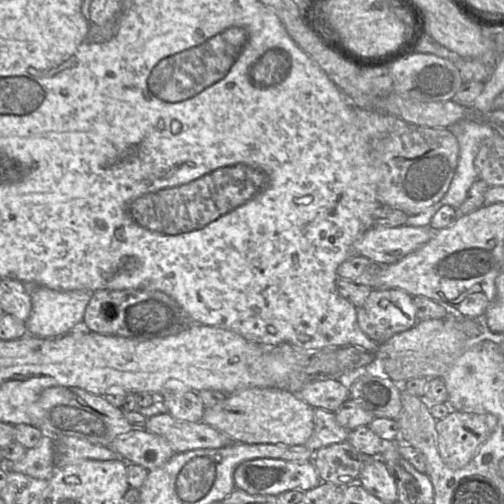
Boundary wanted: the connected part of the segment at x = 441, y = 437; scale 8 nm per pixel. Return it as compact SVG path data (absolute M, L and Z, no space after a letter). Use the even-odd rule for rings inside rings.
M450 411L448 416L436 422L437 448L443 462L451 469L465 467L494 432L497 422L497 417L491 413Z

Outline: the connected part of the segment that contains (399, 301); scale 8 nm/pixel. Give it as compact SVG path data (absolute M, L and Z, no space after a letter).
M401 289L372 290L365 303L356 310L361 330L379 345L395 334L409 330L419 321L414 298Z

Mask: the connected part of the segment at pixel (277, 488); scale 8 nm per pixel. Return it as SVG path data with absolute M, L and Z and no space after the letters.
M257 458L241 463L235 469L233 479L235 488L241 489L248 494L271 496L278 496L290 490L306 492L322 483L313 460L294 462L273 458Z

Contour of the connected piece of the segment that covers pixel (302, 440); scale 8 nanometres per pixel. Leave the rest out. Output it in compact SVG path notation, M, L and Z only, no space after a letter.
M245 388L228 394L221 403L205 408L202 421L227 435L233 443L304 445L314 430L314 408L296 394L277 388Z

